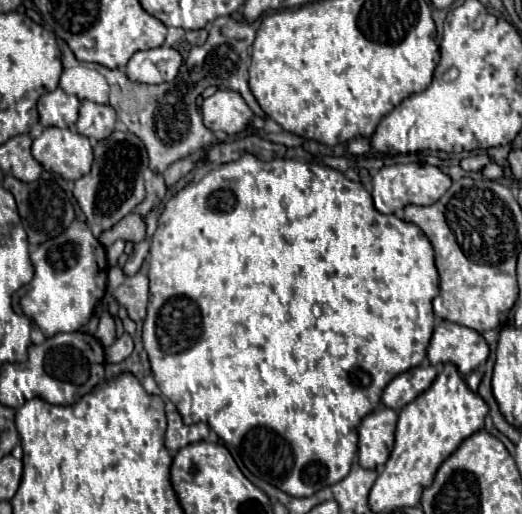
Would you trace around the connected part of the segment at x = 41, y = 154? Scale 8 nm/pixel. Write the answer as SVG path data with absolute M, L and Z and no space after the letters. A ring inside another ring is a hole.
M47 127L41 137L33 141L33 157L49 171L55 171L63 179L79 179L91 171L93 149L85 135L69 129Z

